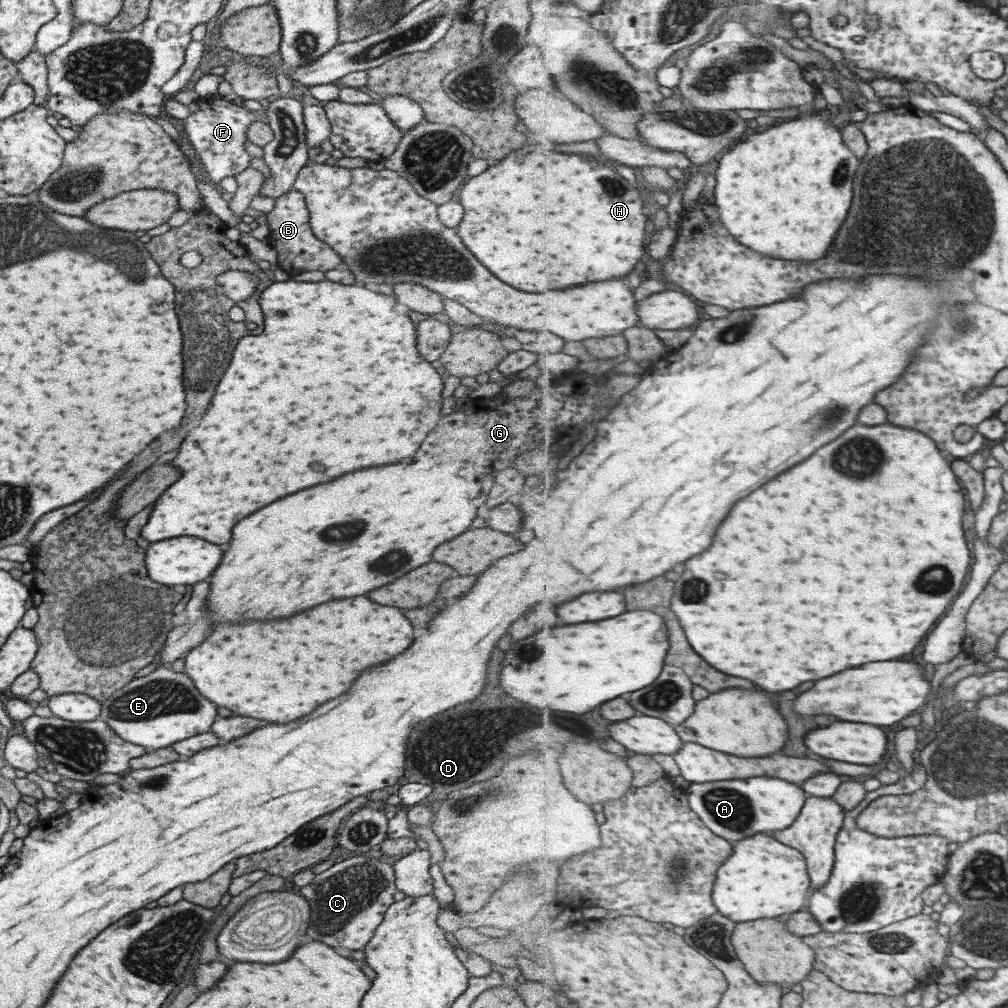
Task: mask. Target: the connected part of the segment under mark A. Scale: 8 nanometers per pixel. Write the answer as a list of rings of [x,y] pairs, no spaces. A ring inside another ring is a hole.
[[[757,776],[749,780],[691,783],[686,794],[689,806],[699,814],[705,824],[727,840],[743,840],[755,836],[757,832],[785,830],[795,823],[807,800],[803,788],[799,788],[797,784],[767,776]],[[763,796],[767,796],[767,800],[763,800]]]

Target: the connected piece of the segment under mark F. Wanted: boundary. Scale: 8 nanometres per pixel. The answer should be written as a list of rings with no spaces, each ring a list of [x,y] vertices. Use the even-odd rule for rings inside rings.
[[[217,94],[197,101],[198,108],[181,119],[183,130],[190,145],[196,150],[195,157],[208,174],[209,183],[217,187],[222,178],[235,177],[249,165],[250,157],[243,149],[246,128],[260,114],[251,113],[243,106],[224,101]]]

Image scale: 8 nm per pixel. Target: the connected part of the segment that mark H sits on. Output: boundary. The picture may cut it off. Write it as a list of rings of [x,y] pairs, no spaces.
[[[527,146],[527,148],[519,148],[515,152],[509,152],[499,164],[489,166],[485,172],[481,172],[479,176],[469,178],[461,190],[459,190],[459,204],[463,206],[463,218],[457,226],[457,236],[461,238],[461,242],[465,244],[465,248],[483,264],[487,266],[487,270],[501,278],[505,284],[521,290],[521,292],[543,292],[543,290],[559,290],[559,288],[571,288],[577,284],[587,284],[587,282],[601,282],[601,280],[613,280],[619,276],[627,276],[635,270],[635,264],[641,262],[641,258],[645,256],[645,224],[647,224],[647,216],[643,214],[646,211],[645,204],[641,200],[641,194],[646,191],[637,184],[636,181],[625,180],[623,176],[619,176],[613,168],[605,166],[603,162],[595,162],[595,160],[585,160],[579,154],[559,154],[555,150],[543,150],[537,146]]]

